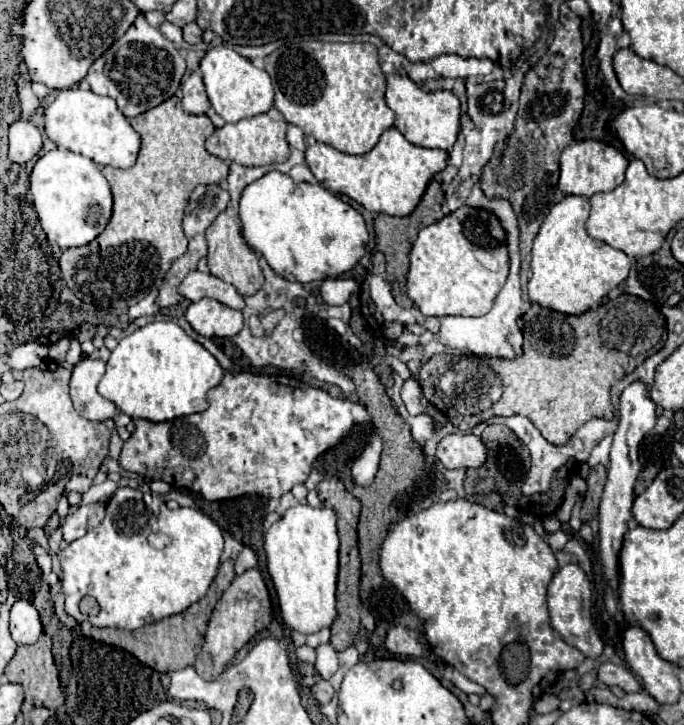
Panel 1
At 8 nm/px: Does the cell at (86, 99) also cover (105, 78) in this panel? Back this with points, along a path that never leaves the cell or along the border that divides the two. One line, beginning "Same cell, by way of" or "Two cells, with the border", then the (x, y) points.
Two cells, with the border (87, 87), (96, 94), (113, 98), (120, 112), (123, 112), (124, 116), (130, 119)

